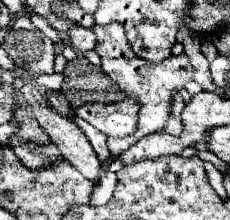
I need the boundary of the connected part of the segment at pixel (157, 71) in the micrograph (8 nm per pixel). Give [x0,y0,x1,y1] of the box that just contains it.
[92,23,194,157]

